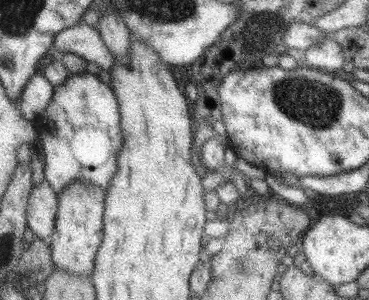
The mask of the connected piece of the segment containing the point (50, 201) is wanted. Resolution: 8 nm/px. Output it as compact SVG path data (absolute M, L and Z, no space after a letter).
M45 180L31 188L26 204L26 225L36 238L48 241L54 231L57 209L57 195Z

